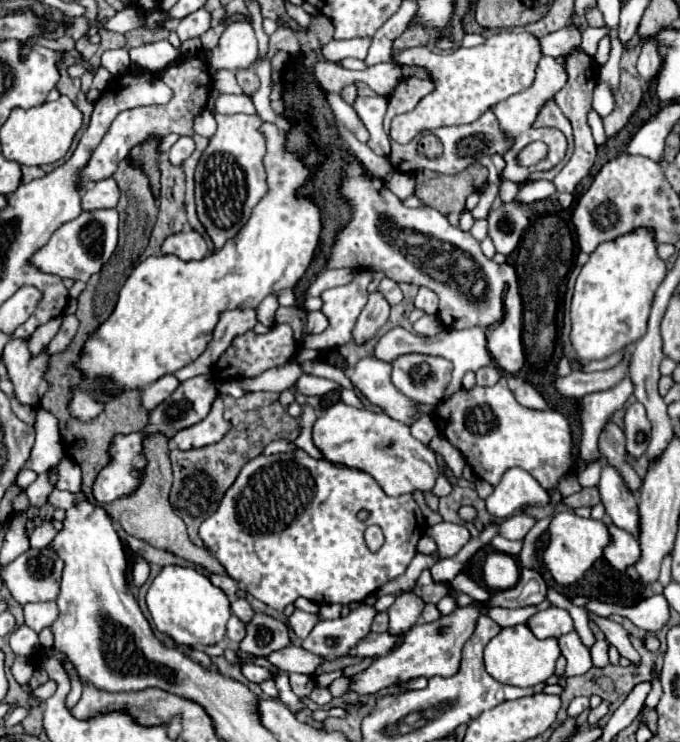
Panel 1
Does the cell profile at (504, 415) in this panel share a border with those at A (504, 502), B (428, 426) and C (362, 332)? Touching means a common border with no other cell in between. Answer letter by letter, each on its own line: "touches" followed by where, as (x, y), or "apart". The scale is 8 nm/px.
A: touches (526, 472)
B: touches (436, 423)
C: apart

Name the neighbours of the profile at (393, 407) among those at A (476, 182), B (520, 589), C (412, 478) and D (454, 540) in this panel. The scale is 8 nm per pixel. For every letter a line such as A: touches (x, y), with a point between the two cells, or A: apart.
A: apart
B: apart
C: touches (395, 418)
D: apart

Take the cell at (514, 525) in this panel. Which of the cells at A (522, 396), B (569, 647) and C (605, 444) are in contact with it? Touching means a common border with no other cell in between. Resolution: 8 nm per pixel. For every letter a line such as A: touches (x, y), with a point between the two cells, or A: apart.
A: apart
B: apart
C: apart

